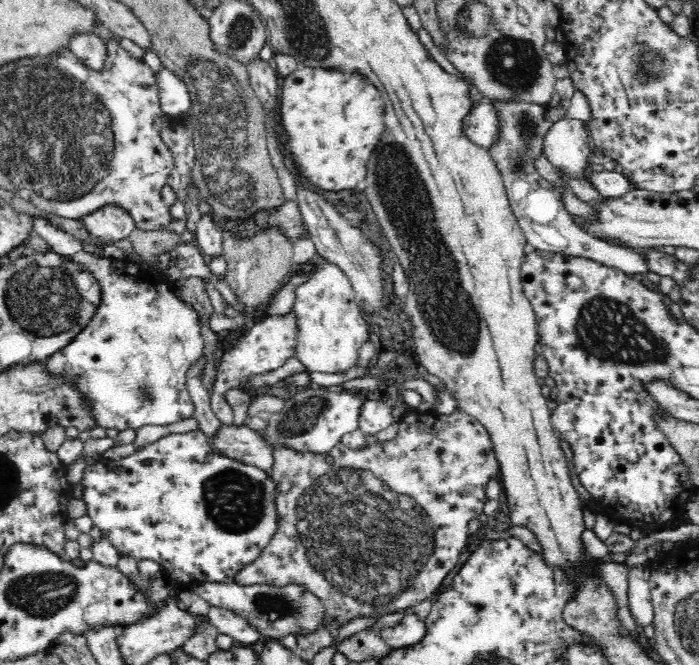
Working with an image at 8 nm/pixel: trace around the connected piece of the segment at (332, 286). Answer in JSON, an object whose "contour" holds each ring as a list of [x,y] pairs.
{"contour":[[[318,256],[311,265],[314,270],[294,291],[293,310],[299,324],[296,358],[303,370],[312,373],[342,373],[354,365],[360,346],[373,338],[371,329],[362,317],[348,275],[335,263],[328,263]]]}

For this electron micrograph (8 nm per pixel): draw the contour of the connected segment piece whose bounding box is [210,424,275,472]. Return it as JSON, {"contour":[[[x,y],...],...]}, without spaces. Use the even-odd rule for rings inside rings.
{"contour":[[[246,424],[224,425],[222,432],[210,441],[224,454],[239,459],[240,462],[260,467],[268,472],[273,469],[273,445],[261,435],[261,432],[247,427]]]}

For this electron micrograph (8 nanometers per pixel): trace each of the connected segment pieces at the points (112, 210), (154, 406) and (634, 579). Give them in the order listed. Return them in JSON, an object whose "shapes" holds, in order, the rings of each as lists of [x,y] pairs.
{"shapes":[[[[110,202],[83,217],[88,231],[110,241],[126,239],[136,228],[135,218],[119,202]]],[[[36,214],[28,215],[32,222],[32,231],[34,234],[39,235],[50,244],[54,251],[62,255],[70,255],[72,259],[76,260],[76,263],[84,263],[88,270],[92,271],[92,275],[96,276],[99,283],[102,284],[102,291],[104,291],[104,302],[99,308],[99,313],[96,313],[94,321],[70,342],[68,346],[60,349],[59,353],[53,354],[49,360],[44,364],[45,377],[49,378],[49,381],[56,381],[60,385],[68,385],[68,389],[72,389],[72,392],[76,393],[77,400],[80,400],[80,406],[84,409],[84,412],[92,416],[96,421],[96,427],[102,428],[116,428],[118,431],[125,428],[140,428],[149,424],[166,425],[172,424],[172,422],[180,422],[184,418],[193,416],[196,407],[193,404],[193,398],[188,391],[188,372],[192,368],[193,364],[198,364],[201,358],[204,358],[204,340],[200,335],[202,330],[199,324],[199,316],[194,310],[191,310],[182,300],[176,298],[171,288],[171,283],[164,278],[163,274],[160,274],[154,270],[144,270],[140,264],[134,261],[122,260],[118,258],[105,258],[99,259],[91,248],[87,249],[83,244],[77,242],[74,238],[71,238],[68,234],[61,233],[60,230],[54,229],[47,224],[46,219],[36,216]]],[[[644,566],[630,568],[630,582],[628,589],[628,611],[634,619],[638,633],[653,623],[653,604],[651,603],[650,585],[648,584],[650,572]]]]}

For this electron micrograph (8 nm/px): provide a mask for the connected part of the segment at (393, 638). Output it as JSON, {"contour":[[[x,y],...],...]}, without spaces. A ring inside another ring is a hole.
{"contour":[[[414,612],[406,615],[395,626],[380,628],[376,634],[389,646],[390,649],[407,648],[420,642],[424,636],[425,624]]]}

